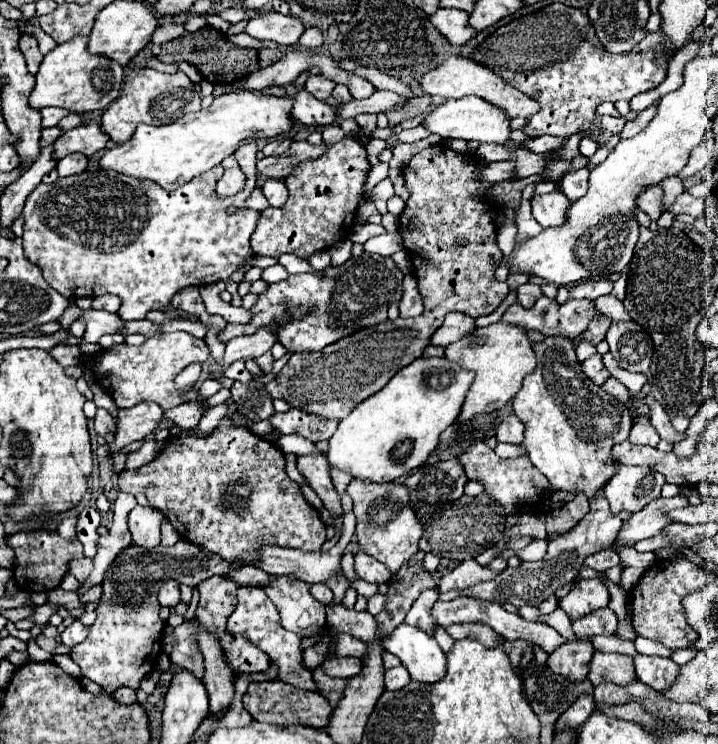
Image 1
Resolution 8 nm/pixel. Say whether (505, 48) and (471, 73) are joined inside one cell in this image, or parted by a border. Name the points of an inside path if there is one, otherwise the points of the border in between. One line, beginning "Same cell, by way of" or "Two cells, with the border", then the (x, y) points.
Two cells, with the border (469, 58), (473, 59), (477, 64), (488, 67), (497, 76), (500, 76), (501, 80), (506, 81), (513, 88), (525, 93), (530, 98)

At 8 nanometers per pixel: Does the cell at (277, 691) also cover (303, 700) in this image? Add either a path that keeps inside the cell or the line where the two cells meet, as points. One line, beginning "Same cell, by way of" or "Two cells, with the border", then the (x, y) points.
Same cell, by way of (290, 701)

